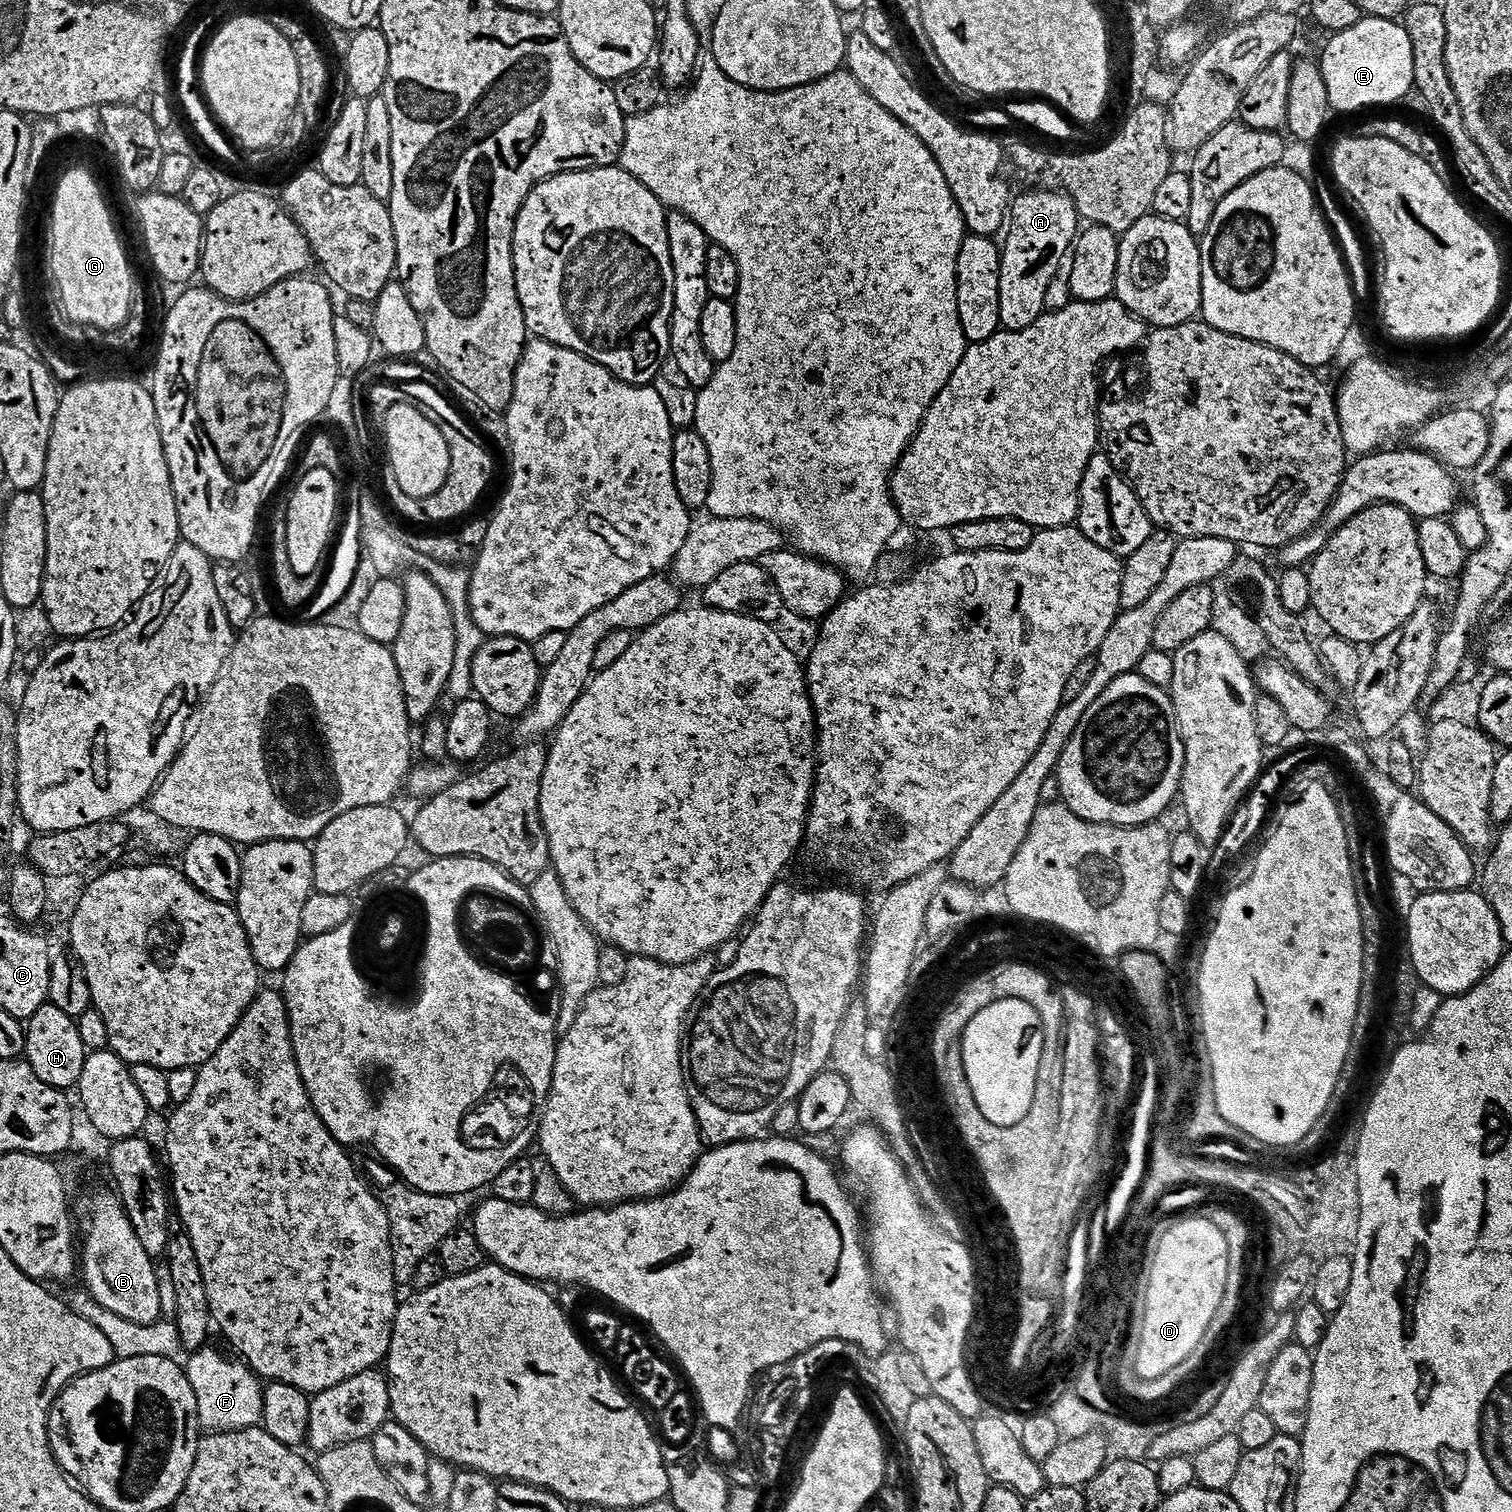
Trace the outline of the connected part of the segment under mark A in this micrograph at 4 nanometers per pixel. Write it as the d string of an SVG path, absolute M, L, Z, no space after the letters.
M1036 190L1040 192L1024 192L1013 199L1010 204L1010 223L1007 225L1008 237L1002 240L1000 254L1000 326L1009 332L1021 332L1026 326L1034 326L1038 318L1043 316L1043 303L1046 290L1052 280L1061 275L1060 267L1065 267L1070 253L1073 251L1082 221L1076 213L1074 202L1063 190Z

